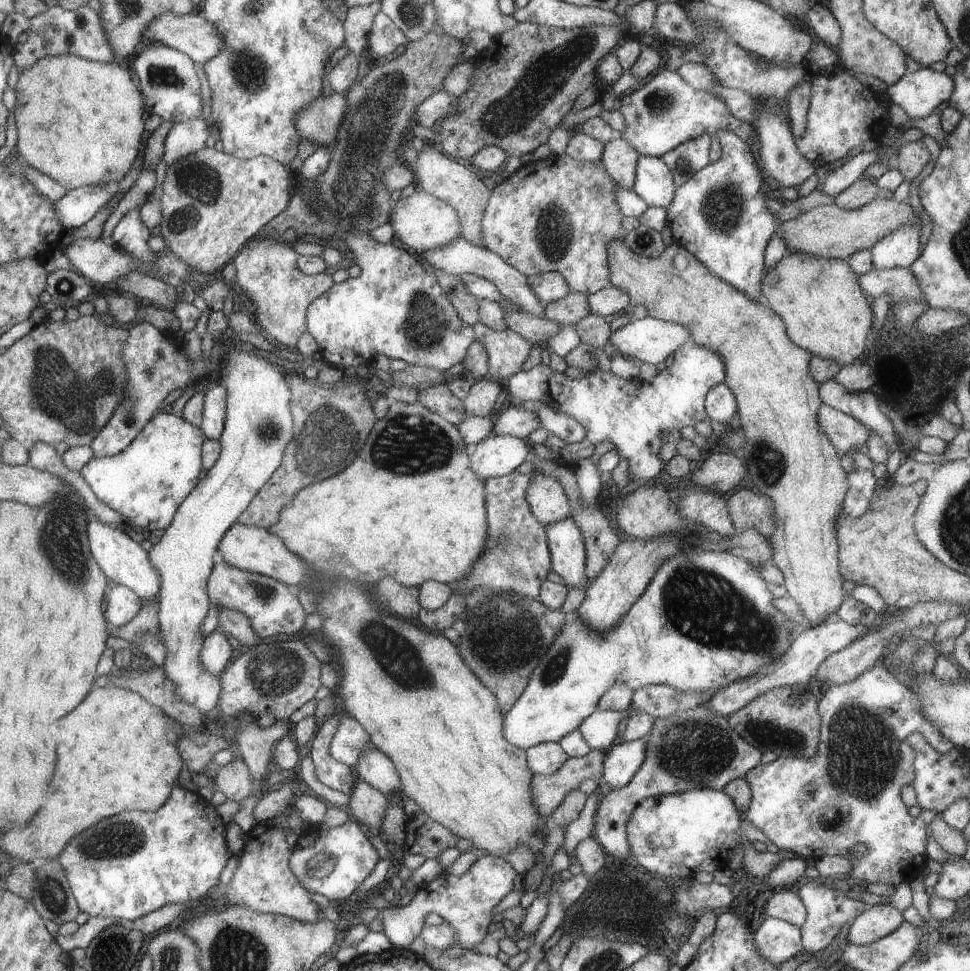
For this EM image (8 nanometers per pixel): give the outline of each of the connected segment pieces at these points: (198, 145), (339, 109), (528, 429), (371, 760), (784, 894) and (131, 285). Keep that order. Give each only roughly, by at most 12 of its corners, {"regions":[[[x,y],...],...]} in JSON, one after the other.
{"regions":[[[203,118],[175,124],[162,161],[169,167],[203,149],[212,123]],[[334,91],[301,110],[296,125],[318,146],[336,144],[348,100]],[[510,407],[494,418],[494,435],[526,440],[542,427],[536,414]],[[367,745],[355,771],[358,780],[387,797],[402,790],[389,756]],[[782,889],[766,914],[801,928],[807,910],[795,889]],[[140,271],[121,276],[120,290],[171,311],[176,288]]]}

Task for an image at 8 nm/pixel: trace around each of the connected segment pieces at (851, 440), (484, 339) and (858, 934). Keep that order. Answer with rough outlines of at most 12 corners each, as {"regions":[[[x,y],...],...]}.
{"regions":[[[830,405],[818,420],[843,455],[862,450],[869,427]],[[474,328],[487,350],[488,377],[505,385],[532,343],[508,328]],[[888,903],[854,919],[847,942],[872,944],[896,931],[904,912]]]}

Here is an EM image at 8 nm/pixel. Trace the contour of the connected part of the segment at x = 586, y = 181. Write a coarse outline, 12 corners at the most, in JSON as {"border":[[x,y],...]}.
{"border":[[564,154],[494,188],[485,247],[575,293],[610,286],[619,184]]}

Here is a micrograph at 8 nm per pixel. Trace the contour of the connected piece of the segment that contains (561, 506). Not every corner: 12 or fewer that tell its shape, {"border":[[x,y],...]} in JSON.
{"border":[[534,471],[526,491],[534,516],[549,525],[572,515],[561,481]]}

